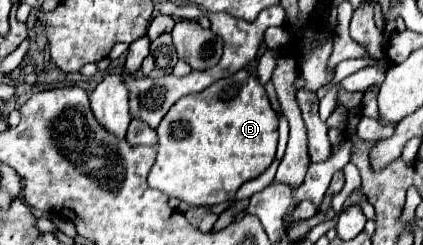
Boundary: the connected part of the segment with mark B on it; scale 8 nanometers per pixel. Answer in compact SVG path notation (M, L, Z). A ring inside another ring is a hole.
M242 68L240 72L208 86L204 92L180 98L162 118L156 132L158 156L148 176L150 188L156 188L192 206L214 206L234 198L236 190L244 182L258 178L272 164L278 144L278 116L270 106L264 86L254 74Z

